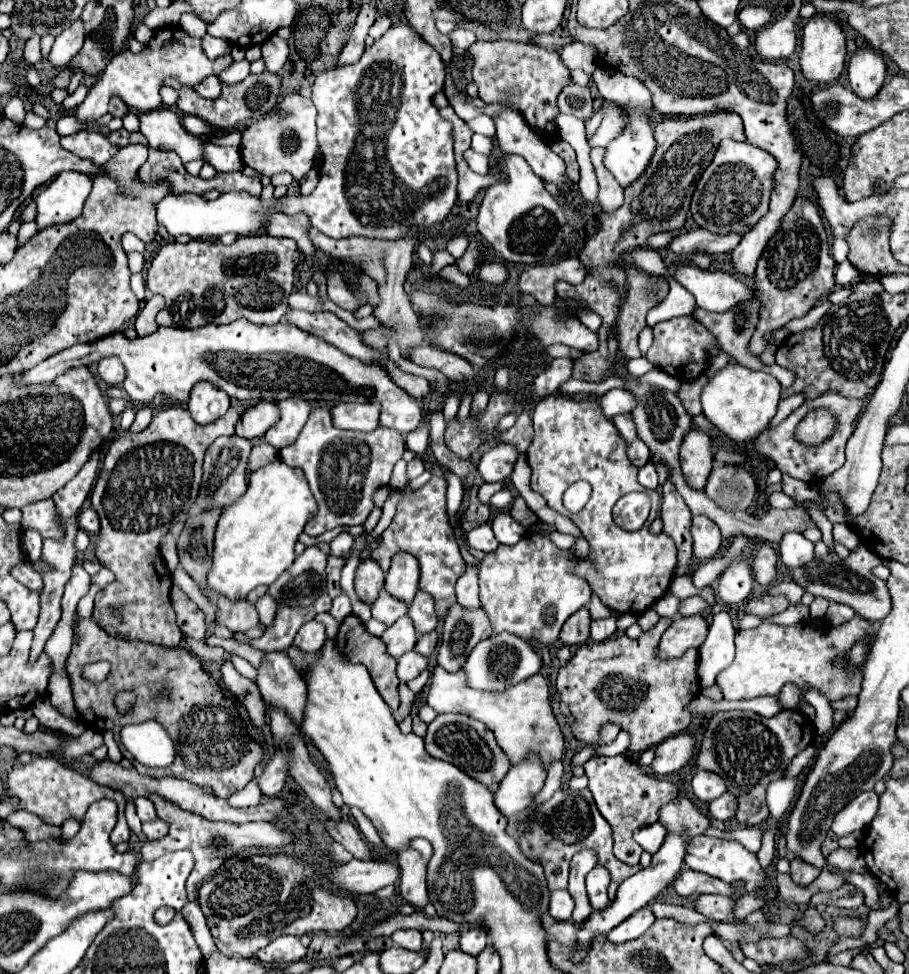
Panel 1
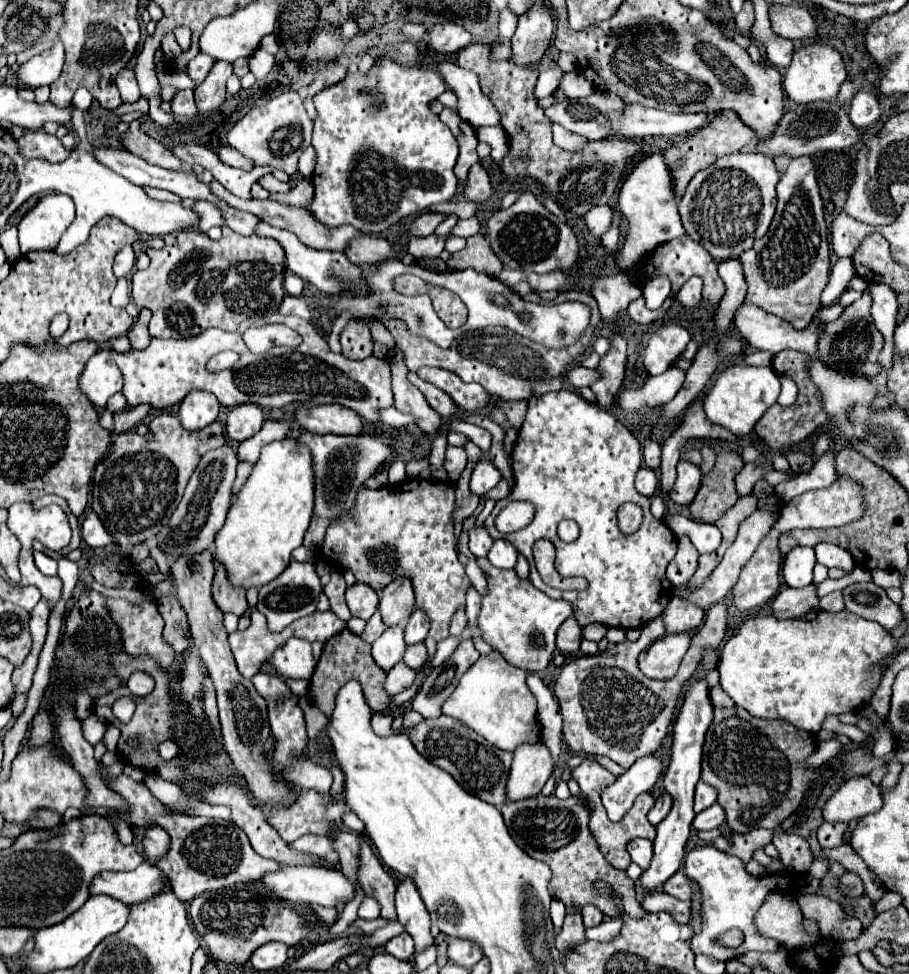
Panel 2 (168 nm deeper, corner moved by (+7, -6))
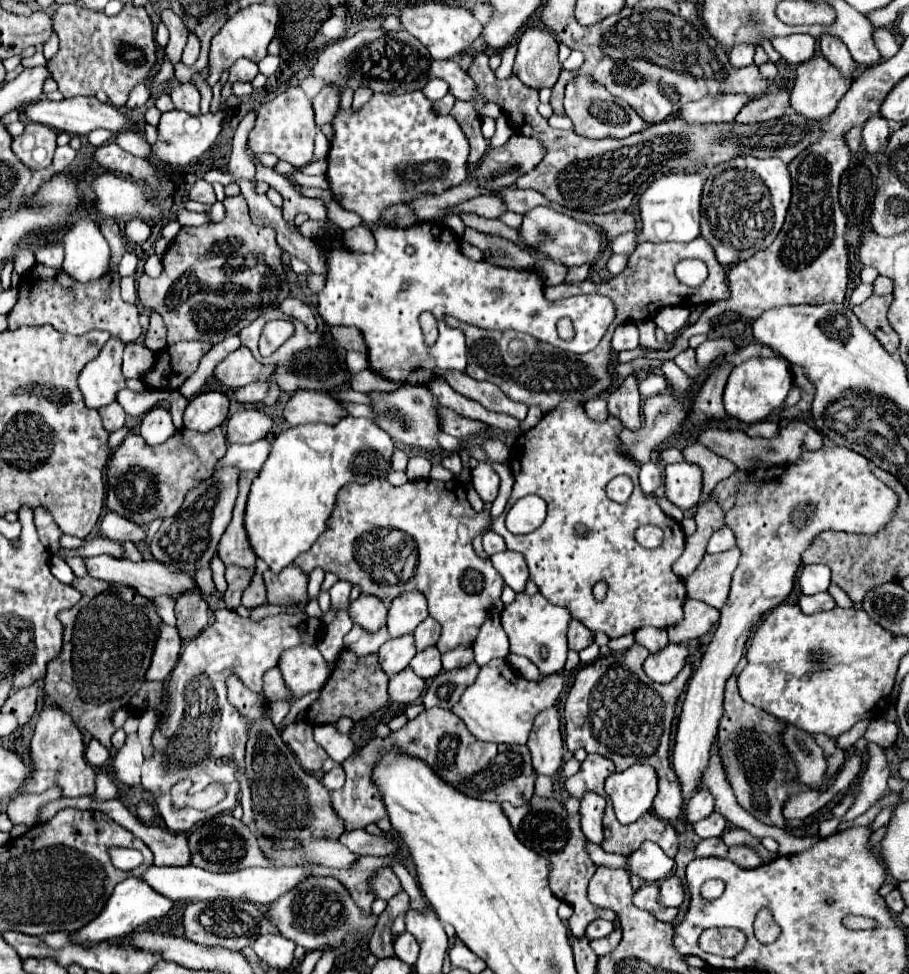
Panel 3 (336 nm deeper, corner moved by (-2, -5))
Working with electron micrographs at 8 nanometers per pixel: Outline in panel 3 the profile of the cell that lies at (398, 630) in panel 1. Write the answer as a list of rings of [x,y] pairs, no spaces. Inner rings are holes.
[[[402,635],[398,639],[388,639],[378,651],[380,665],[382,665],[382,669],[388,677],[406,669],[414,655],[416,655],[416,647],[414,647],[414,637],[412,635]]]

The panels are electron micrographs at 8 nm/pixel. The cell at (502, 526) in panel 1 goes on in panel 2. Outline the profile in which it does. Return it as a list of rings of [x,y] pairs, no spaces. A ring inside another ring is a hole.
[[[497,540],[487,554],[487,560],[499,570],[513,570],[517,564],[517,550],[513,550],[511,542]]]

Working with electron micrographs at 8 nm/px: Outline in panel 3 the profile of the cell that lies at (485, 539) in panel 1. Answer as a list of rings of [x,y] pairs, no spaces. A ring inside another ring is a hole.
[[[488,531],[488,533],[484,535],[482,543],[484,543],[484,551],[486,551],[488,555],[494,555],[494,553],[498,553],[498,551],[504,551],[504,549],[506,549],[506,545],[504,545],[502,537],[500,537],[500,535],[496,535],[494,531]]]

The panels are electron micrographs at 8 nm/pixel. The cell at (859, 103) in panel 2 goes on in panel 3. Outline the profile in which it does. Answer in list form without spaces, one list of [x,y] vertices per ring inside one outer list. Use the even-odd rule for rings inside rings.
[[[876,113],[874,117],[870,117],[862,129],[862,137],[864,137],[864,145],[868,153],[878,153],[884,151],[888,137],[890,137],[890,129],[888,129],[888,121]]]

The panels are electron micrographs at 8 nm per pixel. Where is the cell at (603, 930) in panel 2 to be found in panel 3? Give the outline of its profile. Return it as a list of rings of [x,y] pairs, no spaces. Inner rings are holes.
[[[616,927],[608,937],[602,937],[598,941],[590,941],[590,947],[596,951],[598,957],[602,957],[602,955],[606,955],[606,953],[610,953],[610,951],[614,951],[618,947],[620,937],[622,937],[622,931]]]

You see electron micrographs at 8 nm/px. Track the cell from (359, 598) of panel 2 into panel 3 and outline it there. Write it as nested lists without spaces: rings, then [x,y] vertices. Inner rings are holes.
[[[360,595],[350,605],[350,617],[366,631],[378,631],[386,623],[386,605],[374,595]]]

